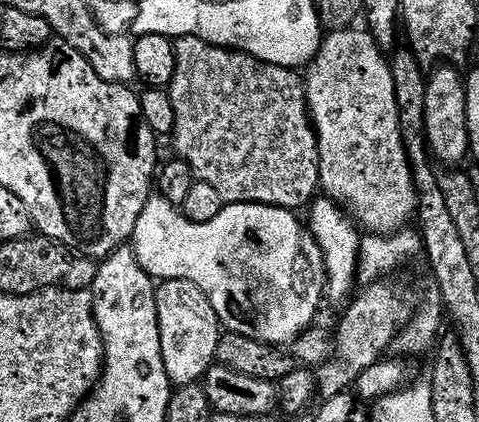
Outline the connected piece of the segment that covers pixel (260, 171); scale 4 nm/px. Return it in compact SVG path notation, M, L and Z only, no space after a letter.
M179 38L173 43L175 56L175 72L173 82L168 87L168 93L174 97L174 108L177 111L178 123L174 126L174 142L178 145L177 157L190 166L195 179L206 182L220 194L225 205L232 203L263 203L266 206L284 207L286 210L298 210L305 207L317 193L321 178L319 176L318 138L313 132L309 117L309 107L302 97L302 78L299 73L284 66L270 66L260 62L251 54L243 54L227 50L221 46L213 46L199 38Z

